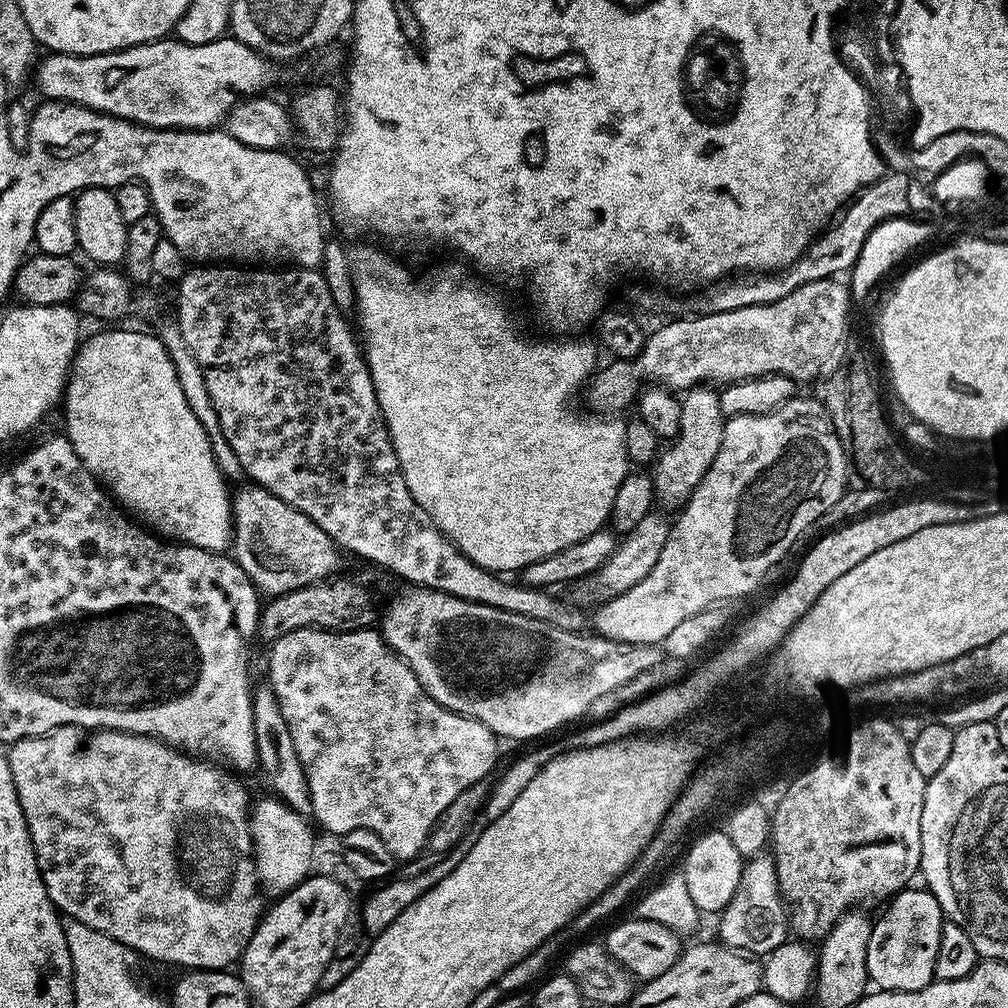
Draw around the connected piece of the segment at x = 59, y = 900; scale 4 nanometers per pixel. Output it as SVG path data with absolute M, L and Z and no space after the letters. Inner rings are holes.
M73 724L56 728L46 736L17 740L7 749L7 754L10 774L14 778L22 814L36 851L42 882L50 894L52 905L67 919L82 922L82 926L90 926L90 930L98 930L122 942L141 957L149 956L164 964L181 964L184 970L228 970L239 961L262 919L262 909L256 897L258 877L252 851L250 799L247 790L235 780L237 777L231 771L207 759L185 754L181 749L157 740L155 736L135 736L132 732L111 730L88 731L75 728Z

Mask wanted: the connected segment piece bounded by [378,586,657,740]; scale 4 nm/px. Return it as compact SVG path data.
M404 586L404 589L389 602L388 609L384 612L384 621L378 624L378 628L385 642L392 647L392 651L411 666L412 673L418 678L418 682L426 690L426 694L430 694L430 698L434 698L444 708L449 708L452 712L461 712L464 716L482 722L497 738L504 739L505 736L508 740L536 740L539 736L544 736L547 732L552 732L555 728L560 728L563 724L578 719L595 700L610 695L615 688L630 683L635 676L642 675L647 668L652 668L656 664L657 649L651 644L623 644L595 634L558 630L558 626L554 626L550 622L542 622L538 618L526 618L526 614L510 614L506 610L498 610L494 606L470 602L433 588L419 586Z

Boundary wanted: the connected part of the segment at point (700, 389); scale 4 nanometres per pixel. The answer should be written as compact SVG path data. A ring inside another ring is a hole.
M697 386L687 389L679 397L680 430L669 443L673 444L659 453L654 464L656 472L654 471L652 476L654 500L661 509L679 510L685 507L692 497L693 490L704 476L704 471L708 469L710 462L714 462L714 454L718 454L718 446L722 442L724 433L726 412L722 407L721 397L720 400L716 397L715 390L717 391L712 386Z

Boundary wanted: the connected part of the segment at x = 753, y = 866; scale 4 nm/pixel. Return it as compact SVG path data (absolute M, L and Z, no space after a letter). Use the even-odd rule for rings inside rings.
M761 854L751 857L743 865L741 878L729 904L719 913L719 943L737 952L751 954L756 958L767 957L769 952L778 950L778 946L786 943L790 936L788 909L778 886L776 864L771 855Z

